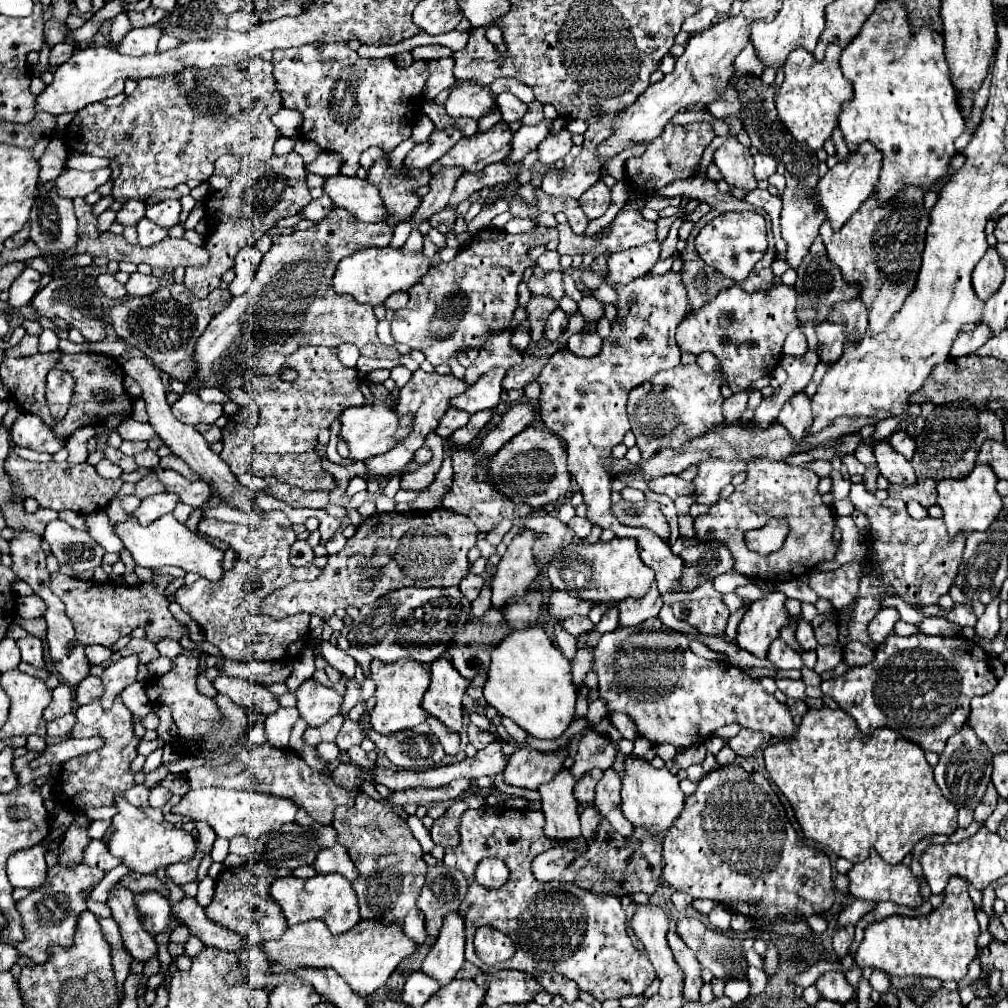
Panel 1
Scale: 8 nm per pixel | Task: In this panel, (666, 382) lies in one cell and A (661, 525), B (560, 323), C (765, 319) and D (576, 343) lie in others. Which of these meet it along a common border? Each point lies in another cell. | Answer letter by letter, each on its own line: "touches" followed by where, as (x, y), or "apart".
A: apart
B: apart
C: touches (722, 372)
D: apart

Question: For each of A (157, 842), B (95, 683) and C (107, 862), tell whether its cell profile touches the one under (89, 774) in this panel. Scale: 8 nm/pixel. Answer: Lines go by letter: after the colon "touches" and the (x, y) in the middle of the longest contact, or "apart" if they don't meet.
A: touches (115, 797)
B: touches (88, 703)
C: apart

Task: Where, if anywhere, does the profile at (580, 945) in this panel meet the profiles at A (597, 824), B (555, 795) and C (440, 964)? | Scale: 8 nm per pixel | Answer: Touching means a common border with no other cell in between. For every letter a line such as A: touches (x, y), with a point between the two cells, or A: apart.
A: touches (565, 882)
B: touches (545, 830)
C: touches (465, 933)

